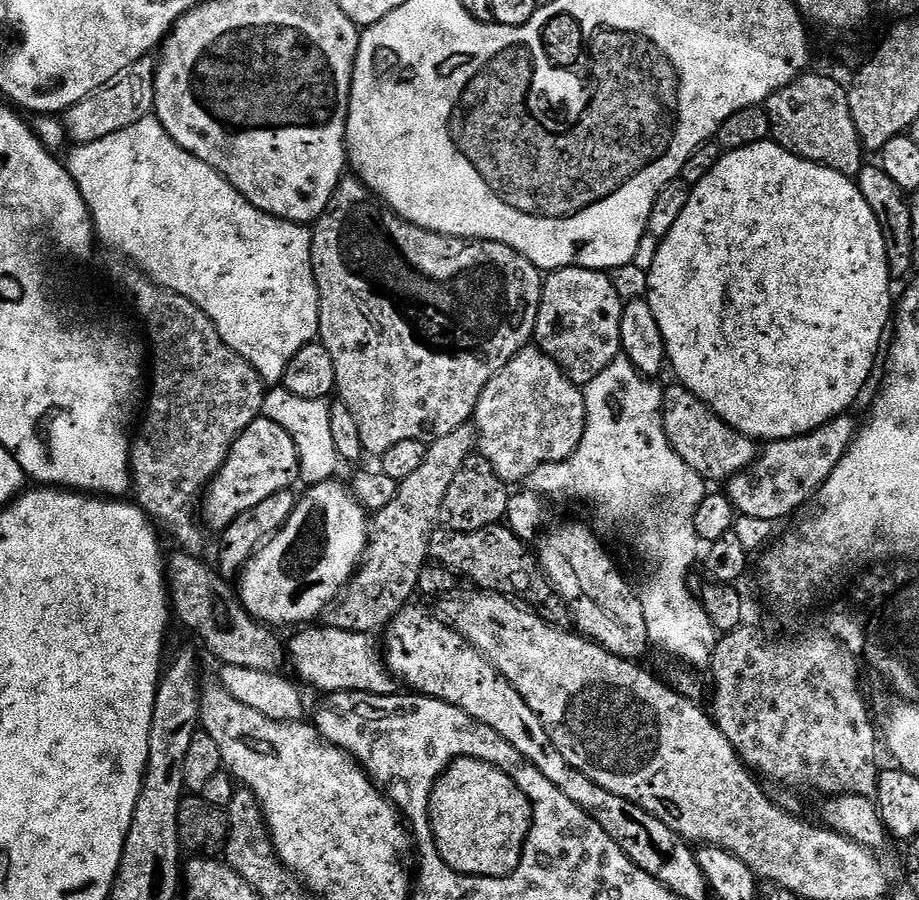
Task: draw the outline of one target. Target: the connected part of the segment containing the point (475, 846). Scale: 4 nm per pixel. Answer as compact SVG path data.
M458 757L444 771L438 786L432 788L433 797L452 796L452 804L456 807L433 807L430 819L440 857L449 861L458 872L471 876L510 876L519 866L533 824L534 805L523 793L521 785L511 778L503 767L495 763L473 757Z

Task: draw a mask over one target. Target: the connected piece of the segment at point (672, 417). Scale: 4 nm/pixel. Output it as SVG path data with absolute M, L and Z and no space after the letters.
M676 382L673 385L673 388L670 386L664 388L664 429L678 458L682 458L682 462L686 462L686 466L690 466L690 470L694 470L708 482L712 482L712 480L727 482L733 476L738 476L741 472L751 469L755 465L752 463L756 460L757 441L751 440L749 436L744 436L726 422L722 422L722 418L718 418L718 414L714 414L708 409L708 405L703 404L693 392L686 390L683 384Z

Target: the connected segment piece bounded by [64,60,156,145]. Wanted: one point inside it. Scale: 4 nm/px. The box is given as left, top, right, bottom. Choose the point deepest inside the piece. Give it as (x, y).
(129, 99)

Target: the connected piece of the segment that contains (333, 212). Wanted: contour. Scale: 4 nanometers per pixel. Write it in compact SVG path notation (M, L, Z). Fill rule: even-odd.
M345 178L341 180L332 201L326 206L311 229L312 237L312 269L320 295L320 335L319 343L330 350L330 358L334 358L334 374L336 375L336 392L338 400L345 404L346 409L354 416L361 434L361 444L365 453L373 452L376 458L380 458L391 447L400 442L420 440L431 442L438 438L446 438L446 434L454 434L459 428L465 427L475 417L478 398L482 390L493 378L504 369L507 364L524 348L533 343L536 335L536 319L538 318L538 306L544 293L544 280L541 273L536 270L517 270L510 272L504 270L498 262L482 262L476 260L476 240L465 240L464 246L474 246L474 264L468 268L462 268L454 272L452 276L430 276L426 270L422 270L416 262L410 260L406 254L406 244L398 244L394 238L394 226L382 224L382 220L396 220L399 215L386 206L378 206L378 201L372 195L372 191L365 186L359 178Z

